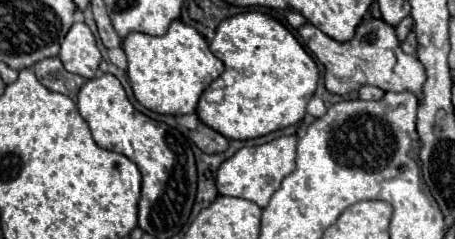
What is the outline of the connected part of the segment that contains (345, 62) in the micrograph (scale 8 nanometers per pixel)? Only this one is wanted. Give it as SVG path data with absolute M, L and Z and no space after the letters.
M382 20L362 22L356 30L354 38L346 44L328 38L324 32L320 32L316 26L312 26L308 22L298 28L298 34L304 40L304 44L308 46L308 50L326 68L324 70L324 86L328 92L344 96L352 90L358 90L362 84L372 84L372 86L382 88L384 92L410 90L418 98L422 96L422 84L426 80L424 66L420 64L420 60L416 56L402 52L400 44L396 40L394 28L388 26L386 22L382 22Z

